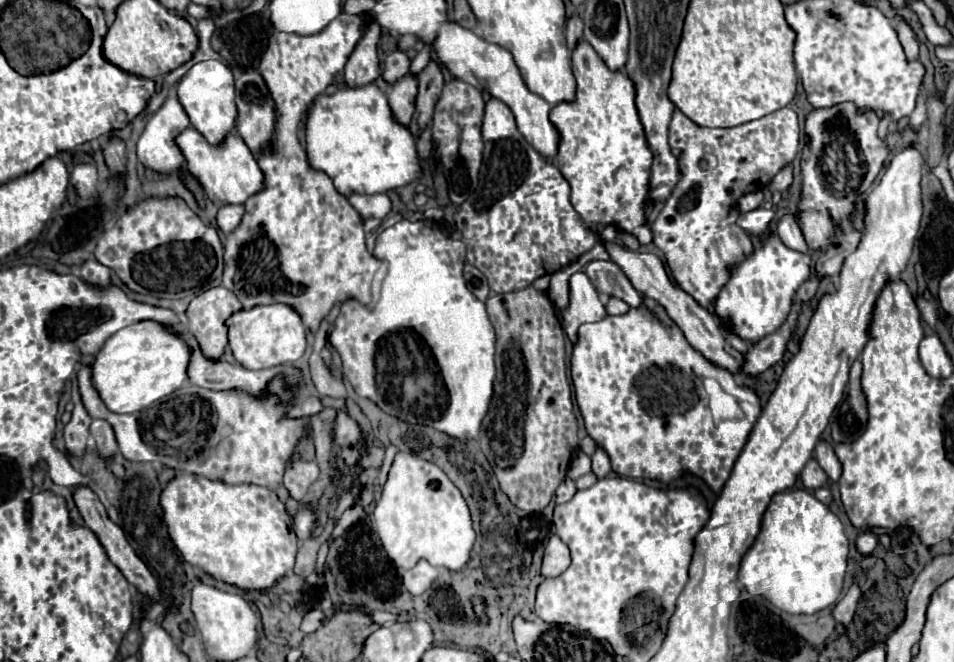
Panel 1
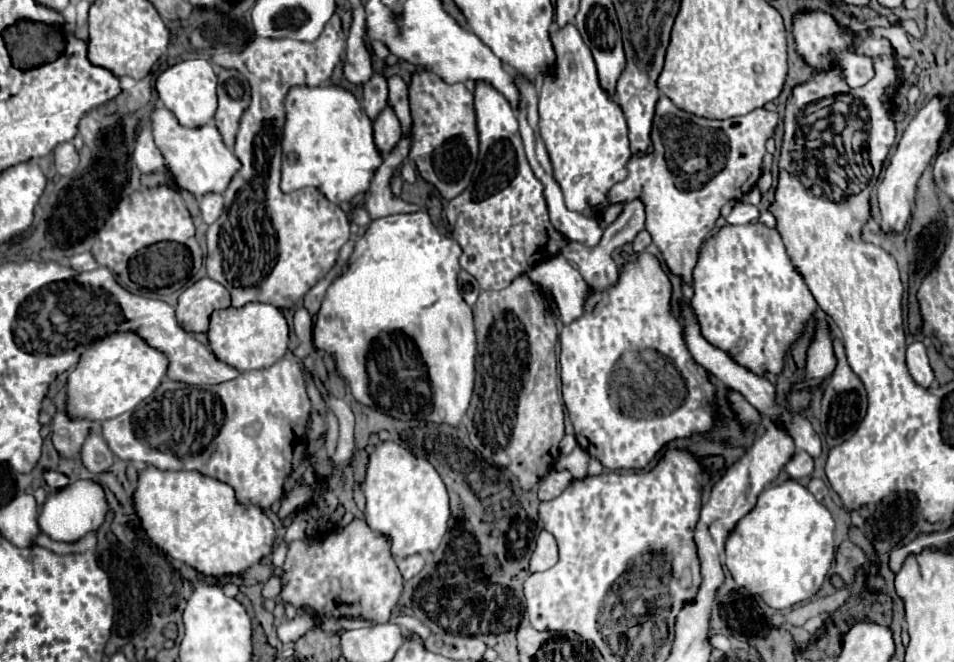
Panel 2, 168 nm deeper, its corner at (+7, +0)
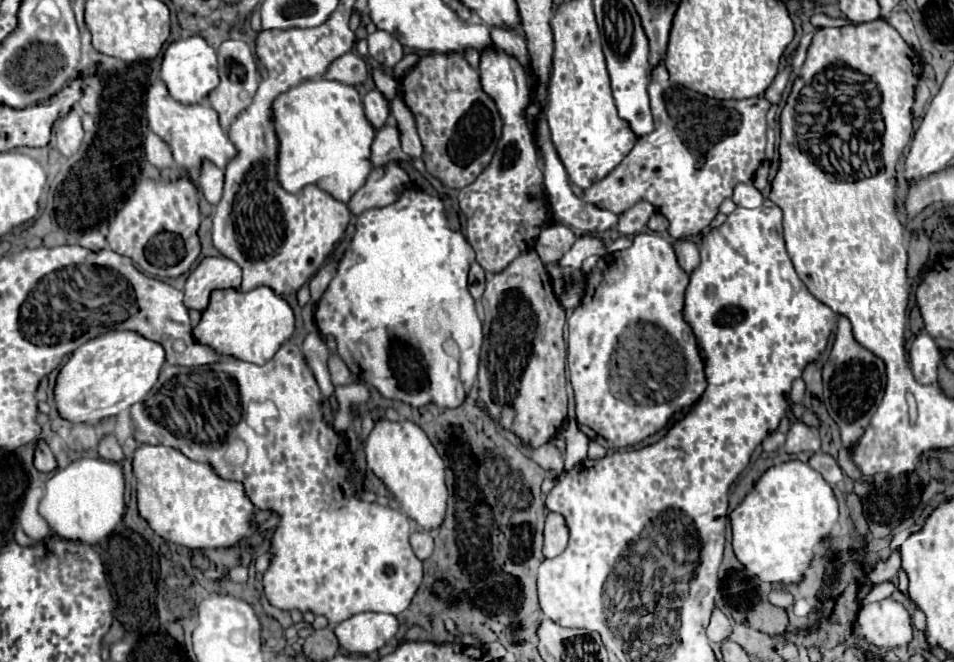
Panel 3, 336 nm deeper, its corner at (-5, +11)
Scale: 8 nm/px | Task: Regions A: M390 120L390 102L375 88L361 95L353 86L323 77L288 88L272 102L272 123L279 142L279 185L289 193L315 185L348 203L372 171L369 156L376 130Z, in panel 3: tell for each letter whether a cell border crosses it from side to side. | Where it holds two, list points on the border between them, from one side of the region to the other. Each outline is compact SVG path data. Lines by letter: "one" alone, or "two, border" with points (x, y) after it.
A: two, border (363, 95), (361, 103), (364, 117), (375, 131)

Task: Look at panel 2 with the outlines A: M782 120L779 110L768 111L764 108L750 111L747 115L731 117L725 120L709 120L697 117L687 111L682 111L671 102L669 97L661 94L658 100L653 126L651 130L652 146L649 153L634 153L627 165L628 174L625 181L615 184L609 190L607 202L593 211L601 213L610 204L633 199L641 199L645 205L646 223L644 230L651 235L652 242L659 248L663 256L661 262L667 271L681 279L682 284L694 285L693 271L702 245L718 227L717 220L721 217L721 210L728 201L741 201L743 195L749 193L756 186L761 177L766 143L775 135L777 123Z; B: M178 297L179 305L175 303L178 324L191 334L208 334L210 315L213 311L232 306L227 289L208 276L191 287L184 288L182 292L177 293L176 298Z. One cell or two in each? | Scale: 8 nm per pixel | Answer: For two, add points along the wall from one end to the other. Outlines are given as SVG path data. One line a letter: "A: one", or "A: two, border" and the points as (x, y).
A: one
B: one

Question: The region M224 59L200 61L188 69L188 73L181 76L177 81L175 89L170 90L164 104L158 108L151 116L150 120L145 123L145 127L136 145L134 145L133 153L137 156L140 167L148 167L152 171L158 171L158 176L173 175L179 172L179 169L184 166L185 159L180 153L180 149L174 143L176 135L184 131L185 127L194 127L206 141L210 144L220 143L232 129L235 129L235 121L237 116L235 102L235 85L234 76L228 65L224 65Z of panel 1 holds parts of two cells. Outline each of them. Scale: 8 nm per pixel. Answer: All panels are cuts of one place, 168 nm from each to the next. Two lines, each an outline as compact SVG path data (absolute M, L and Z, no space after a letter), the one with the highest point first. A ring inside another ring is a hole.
M224 59L200 61L188 69L188 73L181 76L177 81L175 91L177 91L177 99L184 109L185 115L188 115L191 126L208 141L210 144L220 143L232 129L235 129L235 121L237 116L236 102L235 102L235 85L234 76L228 65L224 65Z
M170 90L164 104L158 108L151 116L150 120L145 123L145 127L136 145L134 145L133 153L137 156L140 167L148 167L152 171L158 171L158 176L173 175L179 172L179 169L184 166L185 159L180 153L180 149L174 143L176 135L184 131L185 127L191 127L188 115L185 115L184 109L177 99L177 91Z

